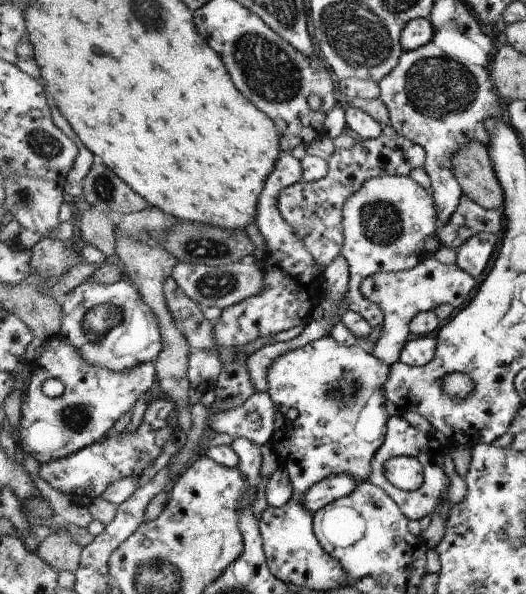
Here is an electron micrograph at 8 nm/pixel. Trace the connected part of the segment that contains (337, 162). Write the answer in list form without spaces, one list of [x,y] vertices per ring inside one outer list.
[[[380,134],[377,138],[358,141],[350,149],[335,149],[327,160],[329,173],[326,177],[314,183],[302,180],[280,191],[278,199],[281,215],[305,241],[304,246],[317,257],[318,263],[322,263],[322,267],[328,267],[338,255],[341,255],[344,245],[343,216],[348,199],[370,178],[381,175],[408,177],[414,170],[424,169],[426,158],[425,148],[420,144],[404,136],[392,139],[385,134]]]

